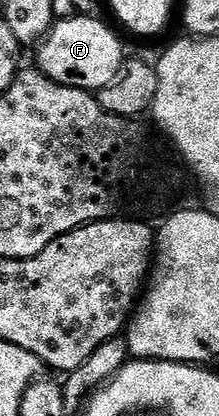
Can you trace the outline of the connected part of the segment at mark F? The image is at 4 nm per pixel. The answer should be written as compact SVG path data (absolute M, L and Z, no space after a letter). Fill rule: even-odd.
M100 17L59 20L39 44L35 52L35 66L46 77L67 87L95 93L110 85L120 74L126 62L126 54L119 37L102 20Z

